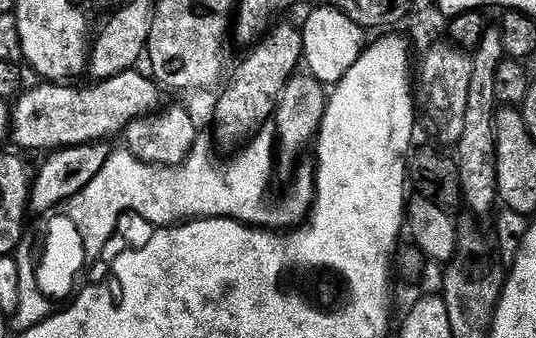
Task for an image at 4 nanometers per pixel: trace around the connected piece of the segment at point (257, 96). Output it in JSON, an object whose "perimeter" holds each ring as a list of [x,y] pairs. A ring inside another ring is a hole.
{"perimeter":[[[274,25],[272,29],[268,31],[252,47],[253,50],[237,67],[233,70],[233,75],[228,78],[224,83],[225,91],[217,98],[217,111],[213,114],[213,126],[217,129],[217,134],[226,142],[227,145],[237,148],[242,145],[246,140],[253,137],[258,130],[262,129],[266,125],[265,122],[274,117],[275,111],[278,109],[278,103],[282,99],[282,95],[285,93],[285,89],[295,75],[298,73],[297,65],[302,65],[305,57],[305,49],[303,48],[303,36],[301,30],[298,27],[293,26],[277,26]]]}

